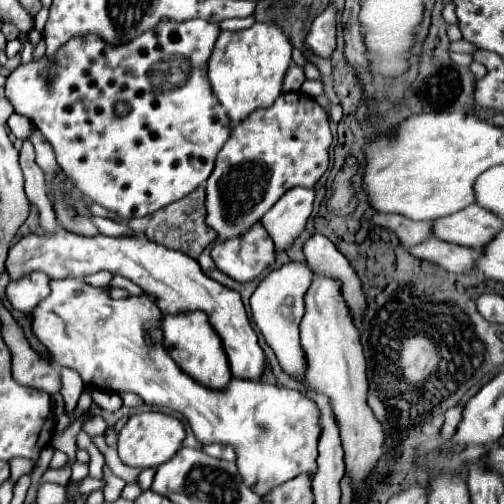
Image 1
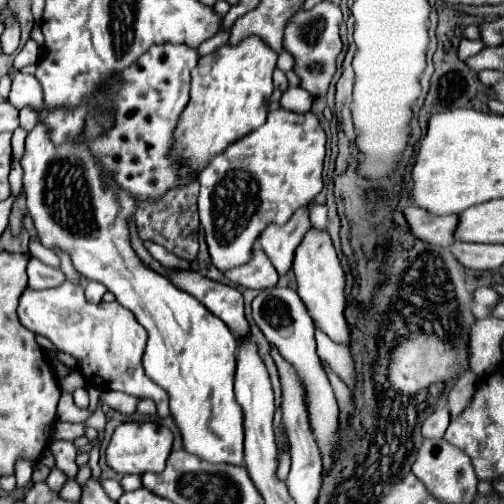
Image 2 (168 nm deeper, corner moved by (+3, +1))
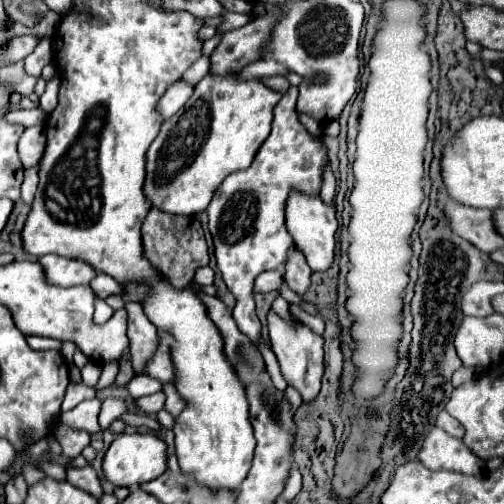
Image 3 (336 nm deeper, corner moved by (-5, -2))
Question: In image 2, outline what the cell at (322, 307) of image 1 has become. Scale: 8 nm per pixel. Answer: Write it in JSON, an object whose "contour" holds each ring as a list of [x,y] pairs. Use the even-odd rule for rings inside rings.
{"contour":[[[314,228],[308,230],[308,234],[300,242],[300,246],[296,248],[292,270],[294,270],[296,280],[298,280],[298,296],[306,304],[308,314],[310,314],[312,322],[316,324],[316,328],[320,328],[336,344],[350,346],[352,332],[350,332],[350,326],[344,318],[344,310],[346,310],[344,286],[346,286],[346,280],[344,280],[344,270],[342,270],[342,264],[336,256],[336,250],[332,246],[328,232],[316,232]]]}

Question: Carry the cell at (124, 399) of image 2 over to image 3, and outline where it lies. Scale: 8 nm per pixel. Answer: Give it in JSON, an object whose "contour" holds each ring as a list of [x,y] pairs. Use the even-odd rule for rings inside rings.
{"contour":[[[154,393],[154,395],[140,397],[136,403],[138,403],[138,407],[140,407],[146,415],[156,415],[158,411],[164,409],[164,401],[166,401],[166,395],[164,395],[164,393]]]}

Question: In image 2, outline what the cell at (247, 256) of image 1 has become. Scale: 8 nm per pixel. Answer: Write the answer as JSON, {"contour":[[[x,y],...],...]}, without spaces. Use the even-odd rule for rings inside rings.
{"contour":[[[258,246],[252,250],[252,260],[248,260],[248,264],[242,264],[240,268],[228,268],[228,272],[222,274],[234,284],[244,288],[254,288],[254,290],[272,288],[278,282],[276,268]]]}

